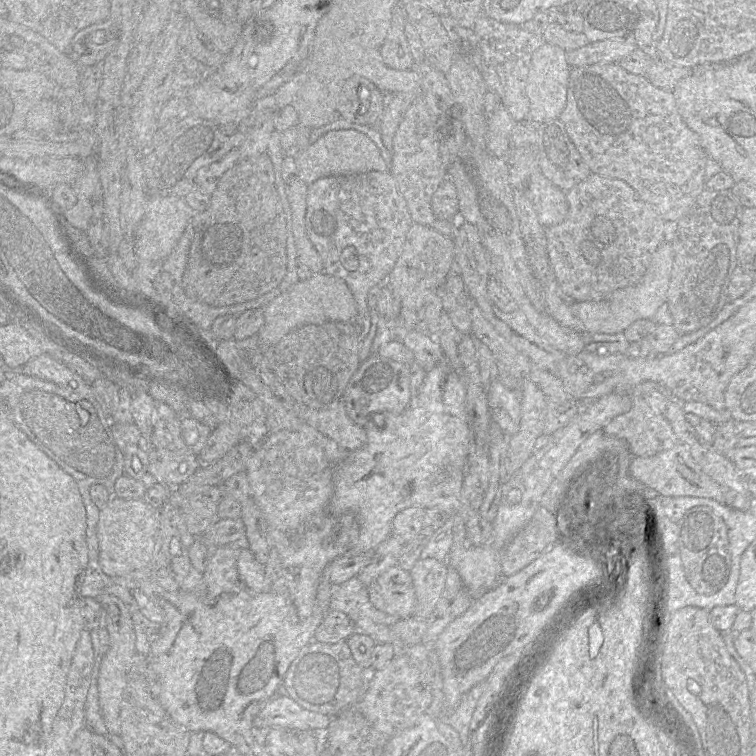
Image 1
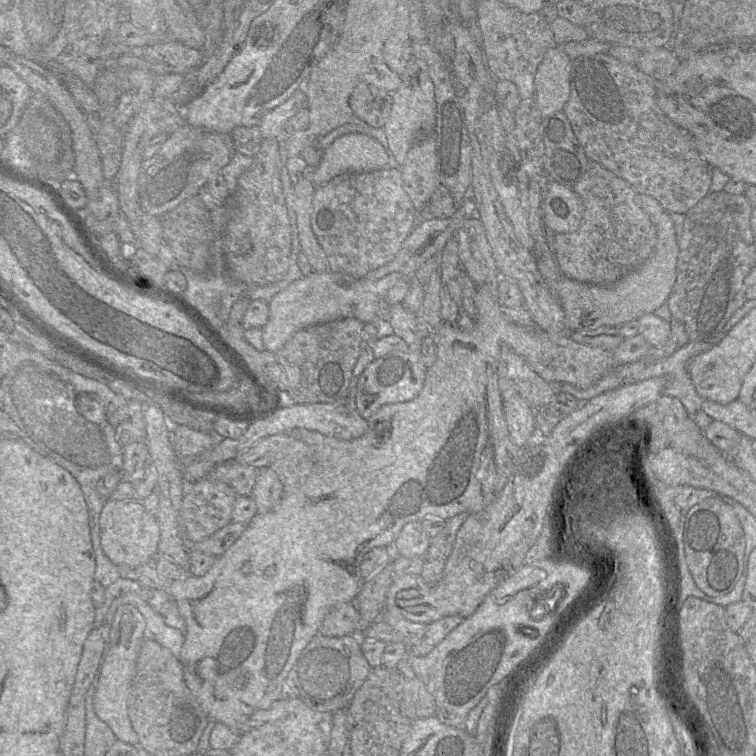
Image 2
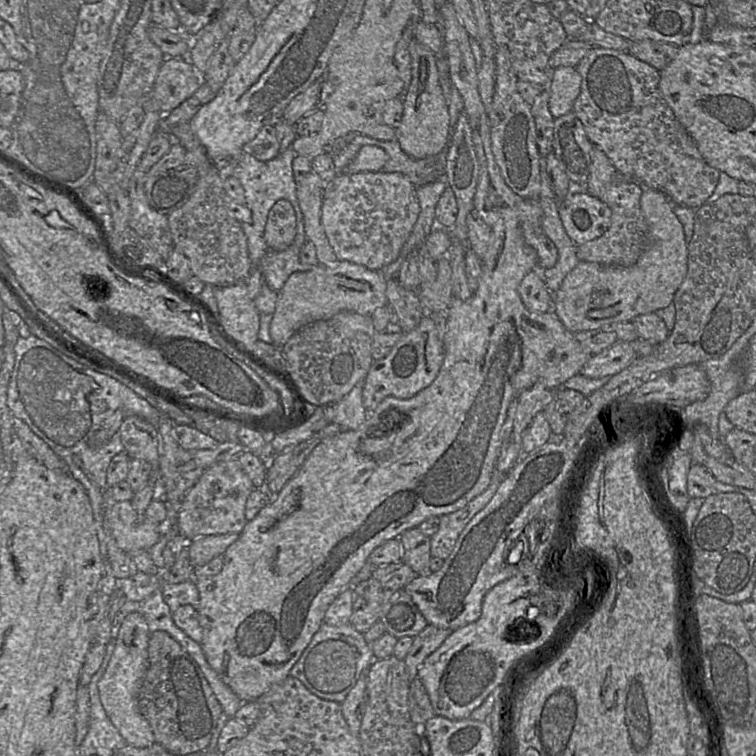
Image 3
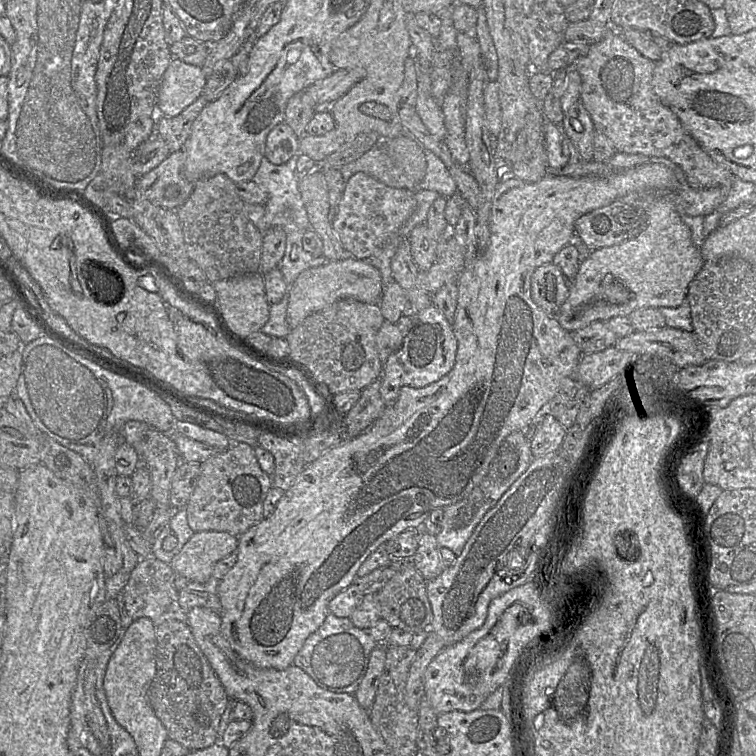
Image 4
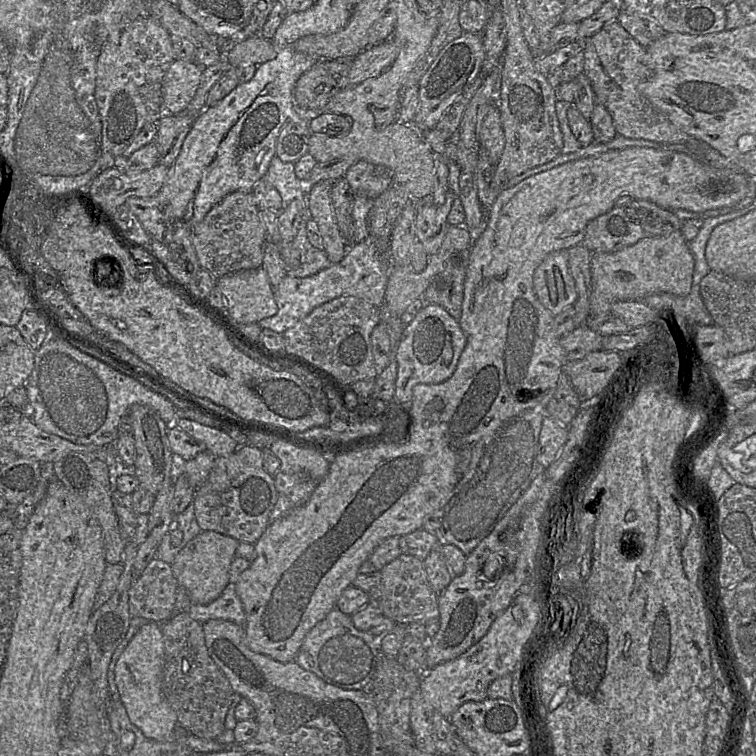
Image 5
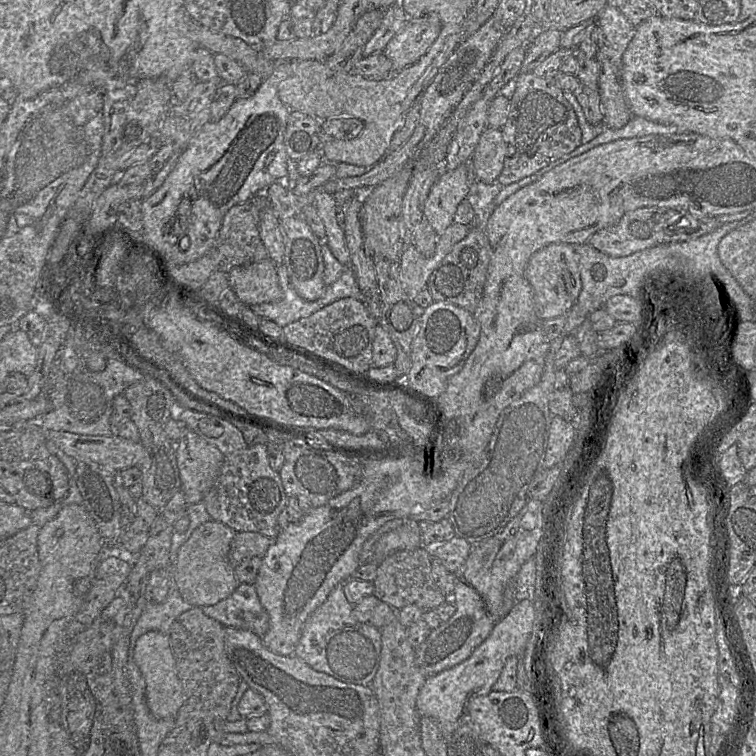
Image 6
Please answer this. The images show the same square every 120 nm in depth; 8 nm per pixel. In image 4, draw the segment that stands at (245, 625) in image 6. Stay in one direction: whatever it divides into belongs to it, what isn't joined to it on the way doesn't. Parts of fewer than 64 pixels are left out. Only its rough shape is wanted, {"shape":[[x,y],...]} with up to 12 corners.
{"shape":[[219,580],[189,581],[178,592],[181,609],[204,607],[220,614]]}

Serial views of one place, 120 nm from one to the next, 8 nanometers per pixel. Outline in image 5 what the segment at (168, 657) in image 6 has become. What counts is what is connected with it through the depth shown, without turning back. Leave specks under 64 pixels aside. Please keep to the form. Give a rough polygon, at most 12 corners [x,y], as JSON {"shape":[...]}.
{"shape":[[161,624],[139,628],[117,661],[130,722],[169,741],[177,714],[162,692]]}

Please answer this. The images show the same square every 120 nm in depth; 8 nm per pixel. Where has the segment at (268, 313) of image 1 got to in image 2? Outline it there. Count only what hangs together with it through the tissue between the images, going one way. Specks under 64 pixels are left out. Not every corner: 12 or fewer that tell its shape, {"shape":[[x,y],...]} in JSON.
{"shape":[[424,217],[398,254],[362,278],[312,272],[268,303],[276,353],[299,330],[378,317],[377,304],[443,251],[466,218]]}

